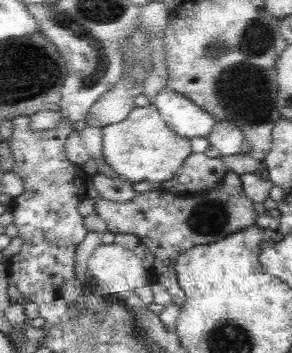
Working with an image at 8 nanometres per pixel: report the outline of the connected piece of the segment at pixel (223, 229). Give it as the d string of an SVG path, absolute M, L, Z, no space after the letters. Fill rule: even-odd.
M228 170L224 181L216 189L204 191L194 196L176 196L164 190L155 189L147 192L136 192L128 202L112 202L98 195L93 202L95 213L106 223L107 229L114 234L131 233L140 238L154 255L152 265L154 280L170 292L168 301L182 307L186 296L178 283L175 263L178 257L195 247L223 240L231 233L241 229L260 227L256 223L254 202L246 197L240 174Z

